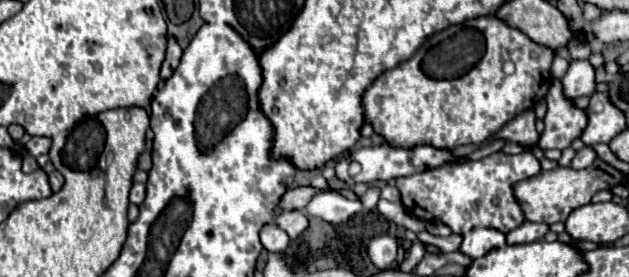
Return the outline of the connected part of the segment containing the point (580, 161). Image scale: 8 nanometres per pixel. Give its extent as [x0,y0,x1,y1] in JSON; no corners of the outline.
[570,147,596,169]

